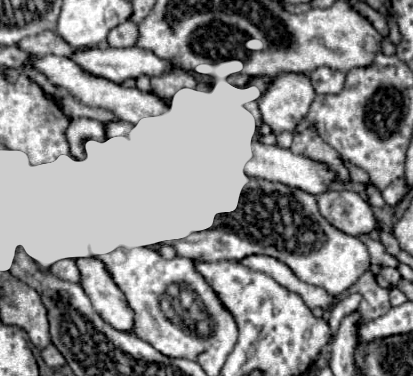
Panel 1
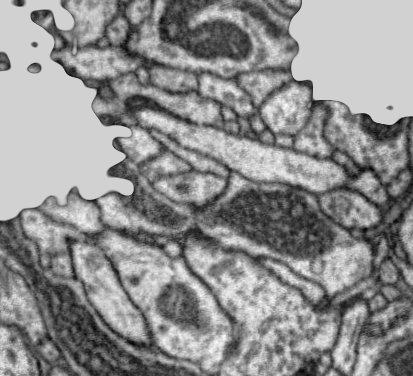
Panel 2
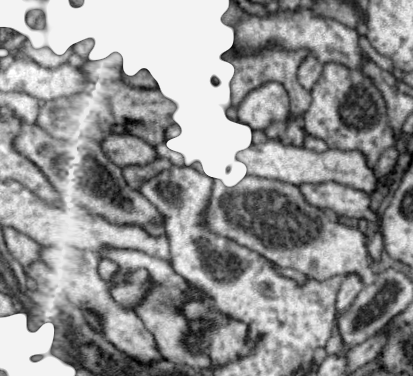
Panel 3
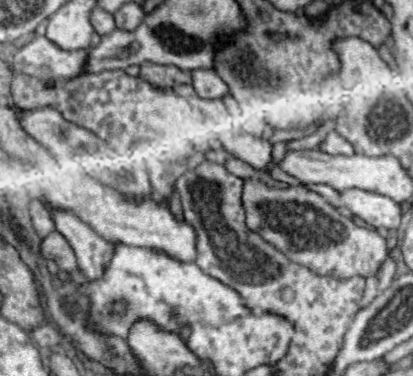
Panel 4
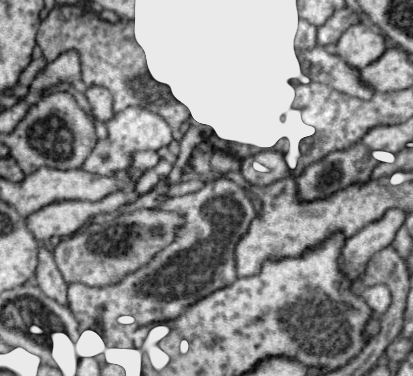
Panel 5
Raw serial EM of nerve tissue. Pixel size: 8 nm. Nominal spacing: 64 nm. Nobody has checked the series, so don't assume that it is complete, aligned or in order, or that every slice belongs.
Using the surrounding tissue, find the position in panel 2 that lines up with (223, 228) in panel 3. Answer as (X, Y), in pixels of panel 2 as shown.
(239, 231)

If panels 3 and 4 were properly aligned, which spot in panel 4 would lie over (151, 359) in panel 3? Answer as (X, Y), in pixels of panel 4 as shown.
(166, 356)

